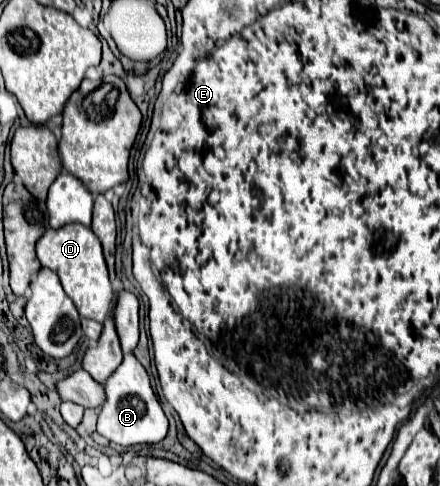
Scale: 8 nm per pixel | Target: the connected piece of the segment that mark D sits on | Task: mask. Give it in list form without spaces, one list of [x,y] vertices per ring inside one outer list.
[[[79,223],[65,225],[63,229],[47,229],[45,235],[37,241],[37,257],[43,267],[59,275],[61,285],[65,287],[65,293],[75,303],[79,315],[103,323],[103,319],[111,311],[113,289],[107,275],[103,249],[95,233],[89,227]]]

